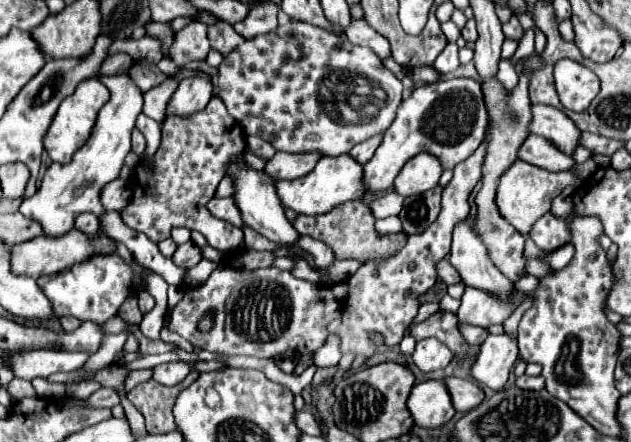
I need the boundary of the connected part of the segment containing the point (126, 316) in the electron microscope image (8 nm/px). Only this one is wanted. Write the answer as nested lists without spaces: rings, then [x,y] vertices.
[[[130,296],[119,309],[118,316],[130,324],[139,324],[143,315],[138,307],[136,296]]]

